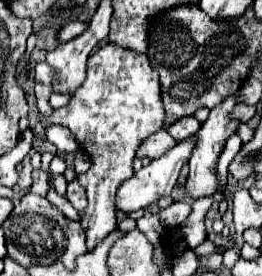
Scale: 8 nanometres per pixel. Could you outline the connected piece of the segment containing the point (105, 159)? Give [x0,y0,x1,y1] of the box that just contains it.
[41,43,165,251]

